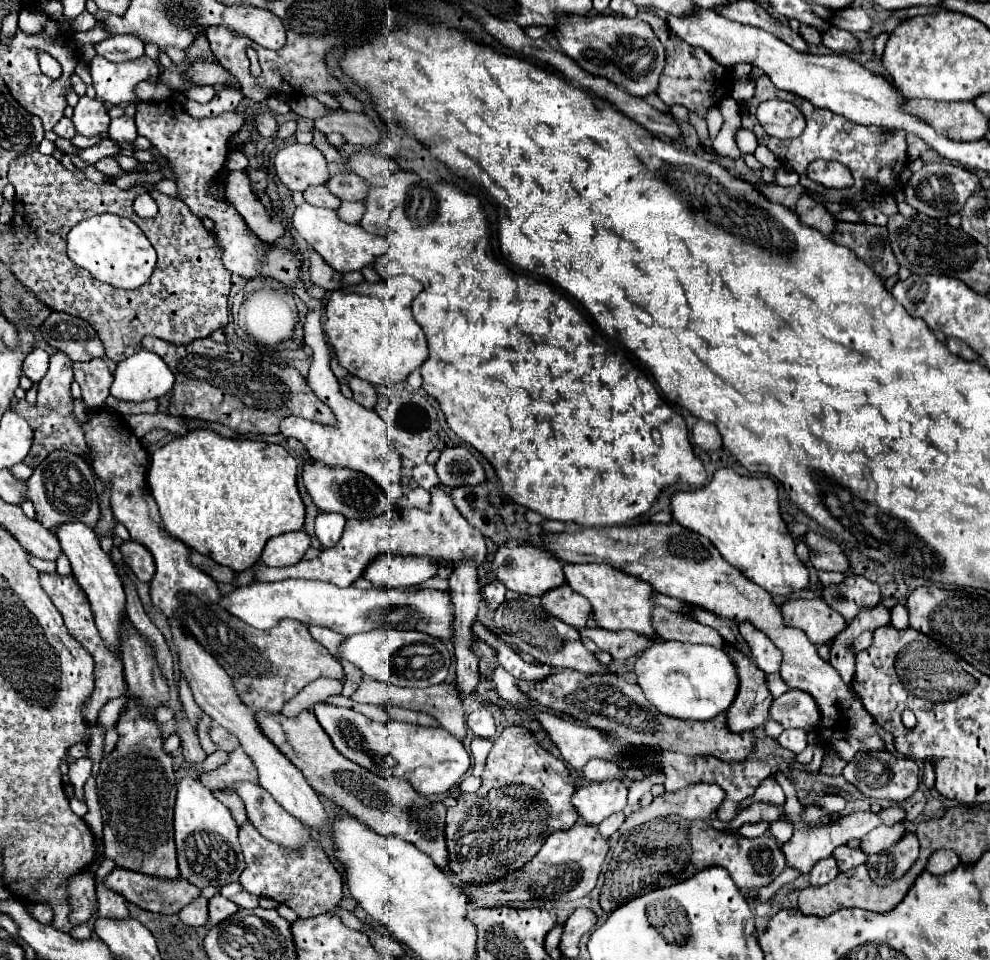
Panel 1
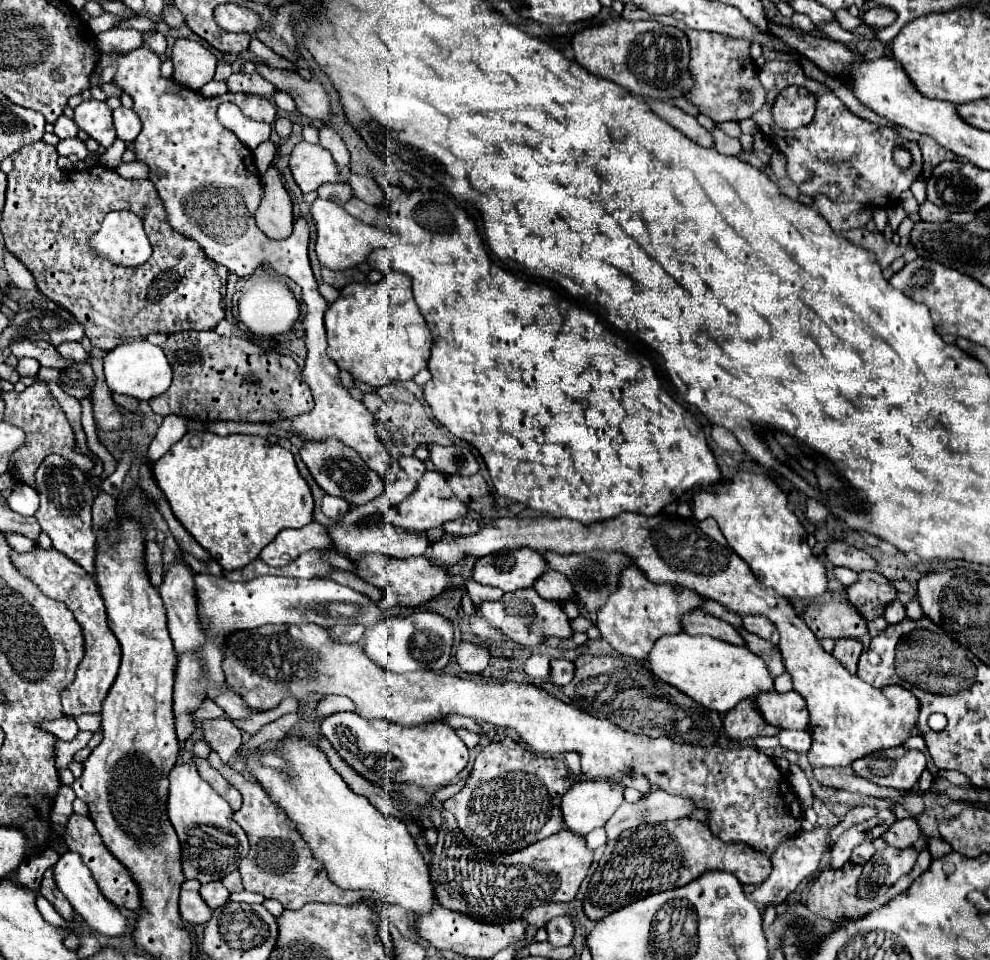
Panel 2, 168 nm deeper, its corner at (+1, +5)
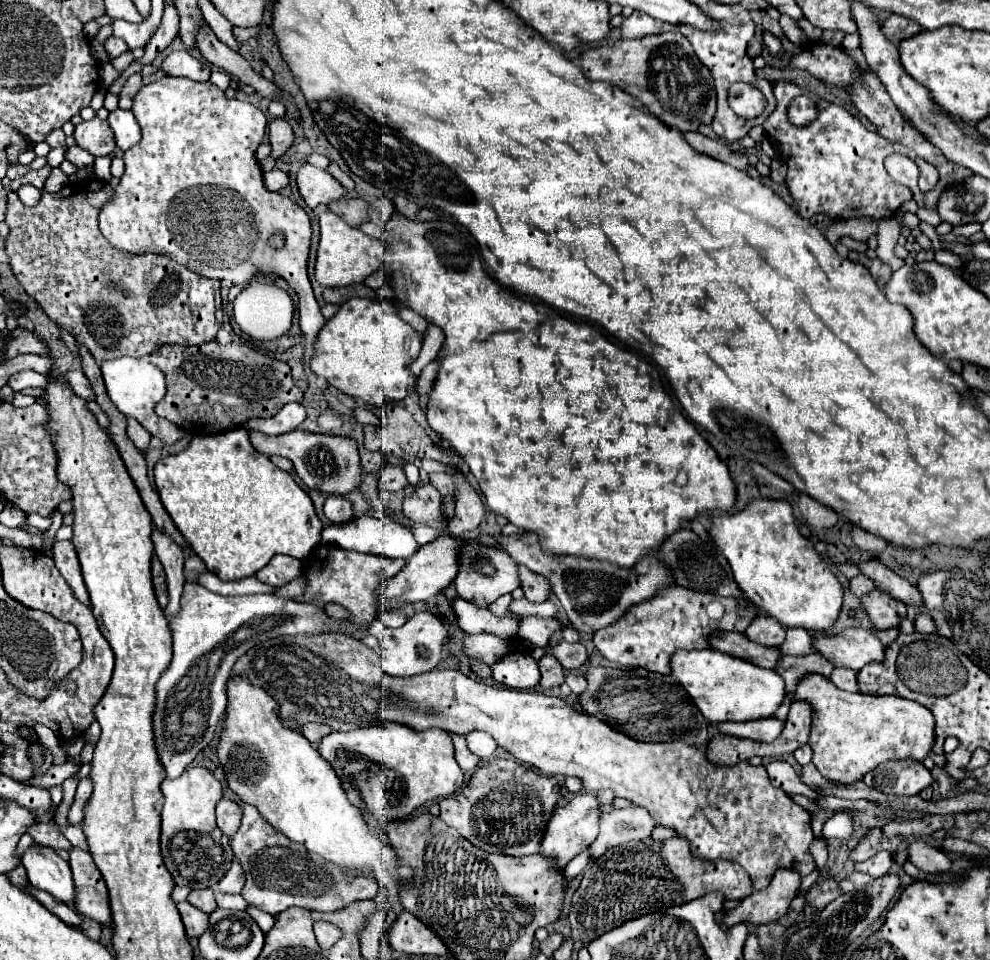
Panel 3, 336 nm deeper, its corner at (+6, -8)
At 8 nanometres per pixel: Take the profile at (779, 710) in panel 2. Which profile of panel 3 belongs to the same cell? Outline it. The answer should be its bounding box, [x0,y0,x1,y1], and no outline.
[719,718,783,742]

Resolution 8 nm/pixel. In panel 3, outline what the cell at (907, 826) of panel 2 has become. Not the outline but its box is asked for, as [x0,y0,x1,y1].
[909,840,951,874]

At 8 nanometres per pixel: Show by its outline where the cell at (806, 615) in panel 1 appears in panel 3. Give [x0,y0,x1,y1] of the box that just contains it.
[815,628,885,672]

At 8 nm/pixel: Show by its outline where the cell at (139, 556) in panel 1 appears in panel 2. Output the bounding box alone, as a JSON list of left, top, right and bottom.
[144,541,162,585]

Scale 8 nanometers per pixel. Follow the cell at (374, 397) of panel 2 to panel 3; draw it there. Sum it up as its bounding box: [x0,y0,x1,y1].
[365,426,381,452]

